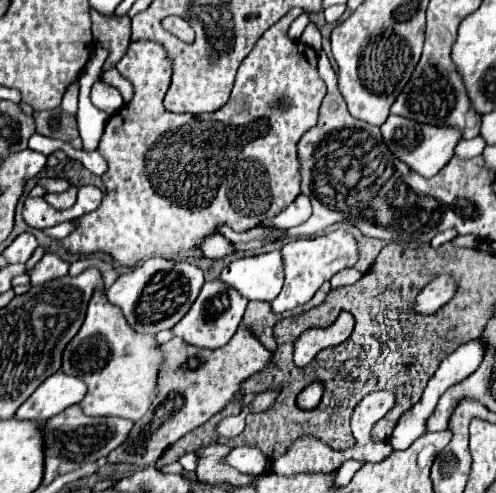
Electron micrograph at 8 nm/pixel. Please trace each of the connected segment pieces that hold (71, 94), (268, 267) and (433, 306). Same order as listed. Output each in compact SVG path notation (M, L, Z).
M75 85L75 87L69 87L67 91L65 91L65 95L63 95L63 103L61 103L61 109L65 111L65 113L69 113L69 115L77 115L77 93L79 93L79 85Z
M279 251L245 255L231 261L219 277L249 301L273 301L283 287L283 263Z
M439 275L433 279L417 297L415 311L417 313L435 313L441 305L445 305L451 295L455 295L455 281L449 275Z

